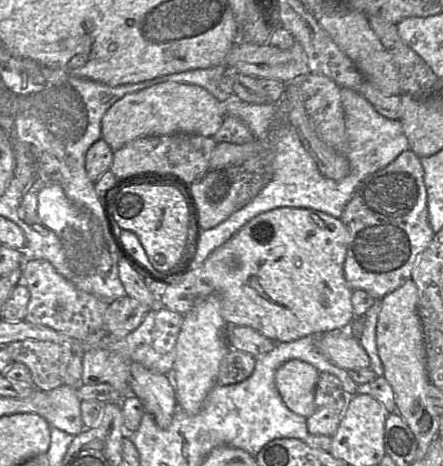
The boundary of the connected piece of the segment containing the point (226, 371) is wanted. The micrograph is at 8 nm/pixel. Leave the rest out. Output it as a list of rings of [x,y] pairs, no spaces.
[[[229,350],[220,364],[217,384],[228,386],[246,380],[253,373],[255,363],[256,357],[251,354]]]

